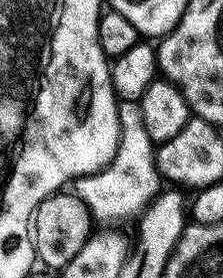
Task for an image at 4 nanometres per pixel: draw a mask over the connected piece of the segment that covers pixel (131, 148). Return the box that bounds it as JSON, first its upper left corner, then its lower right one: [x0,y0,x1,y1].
[74,101,162,222]

